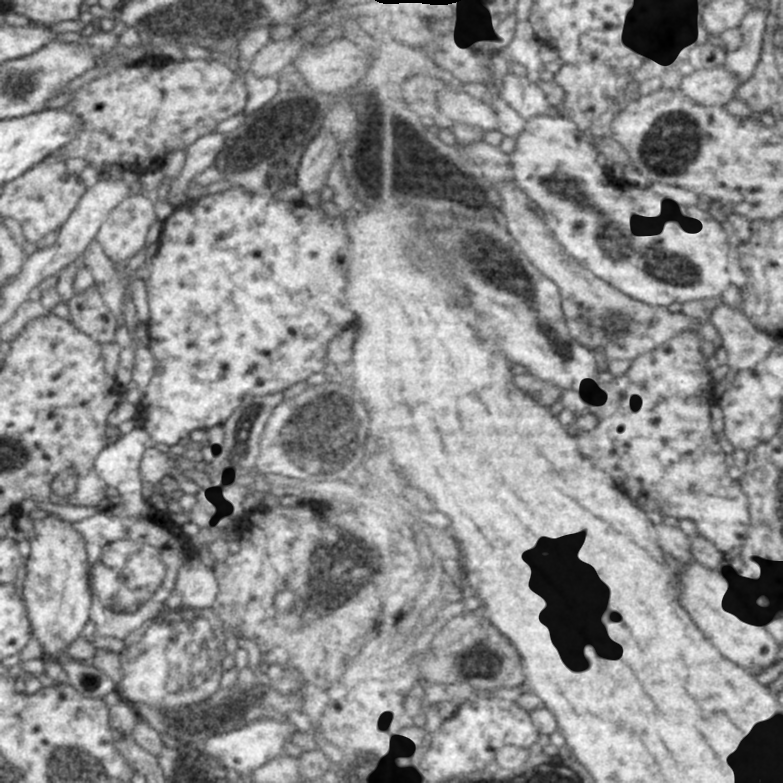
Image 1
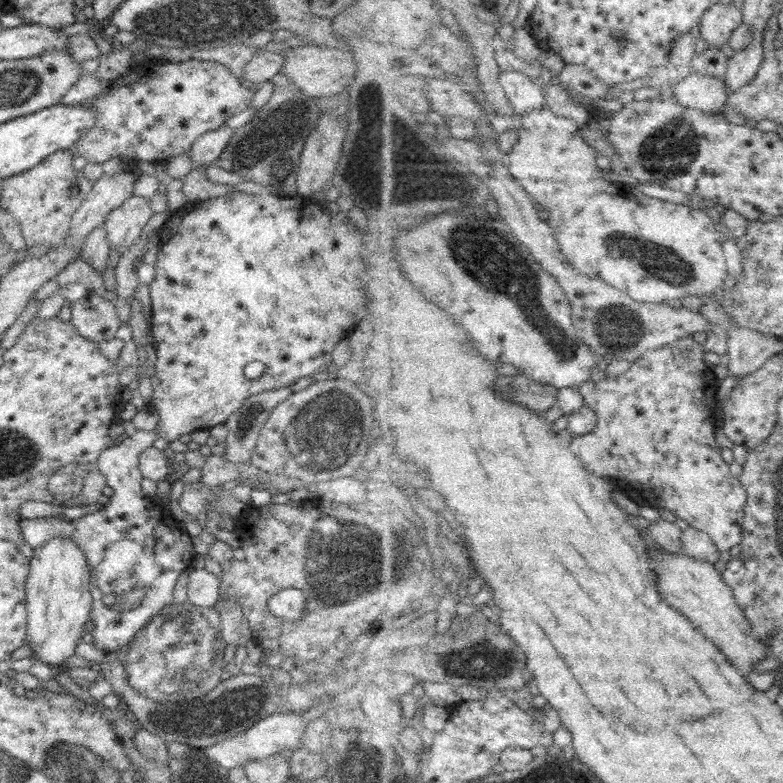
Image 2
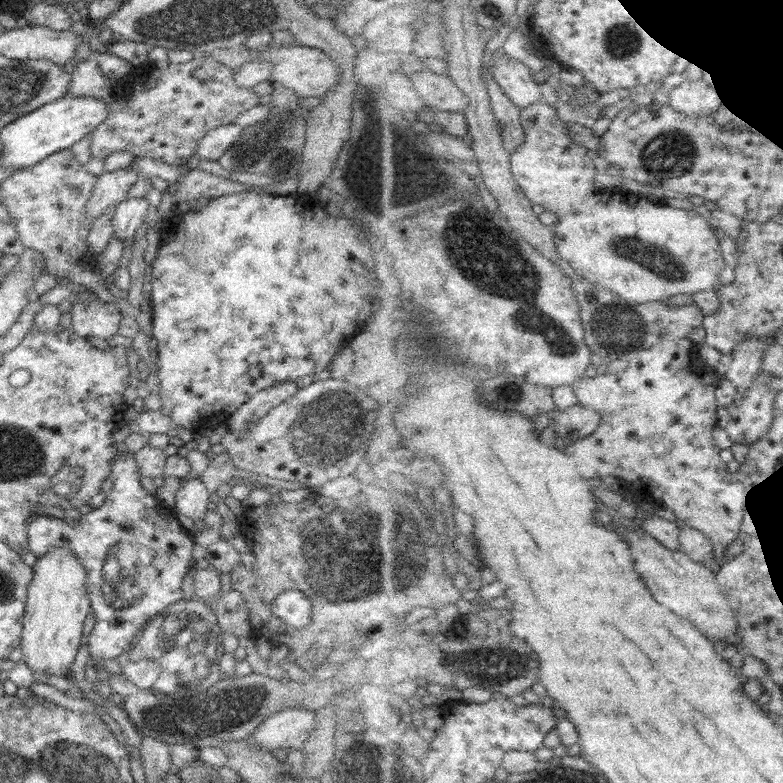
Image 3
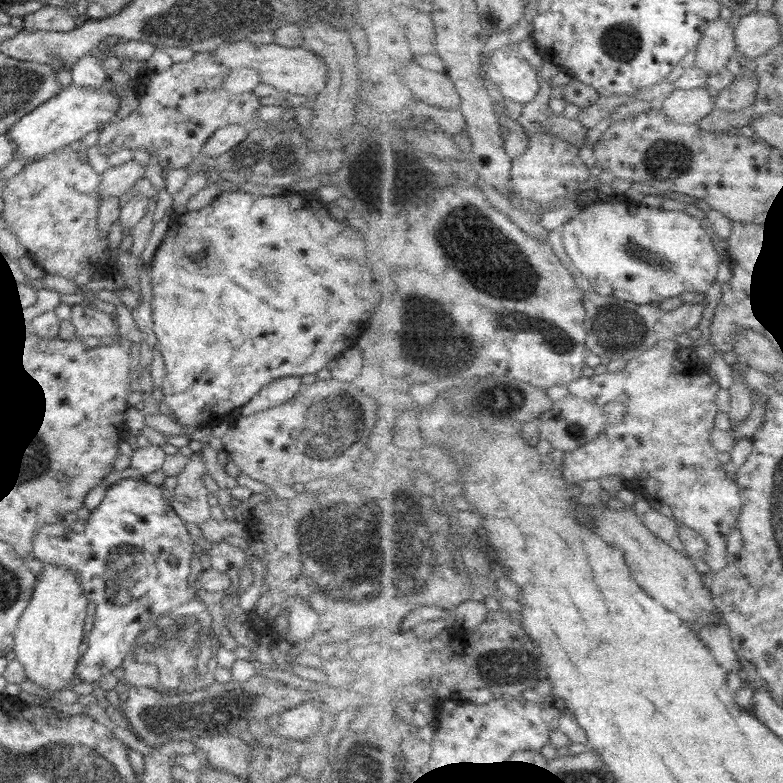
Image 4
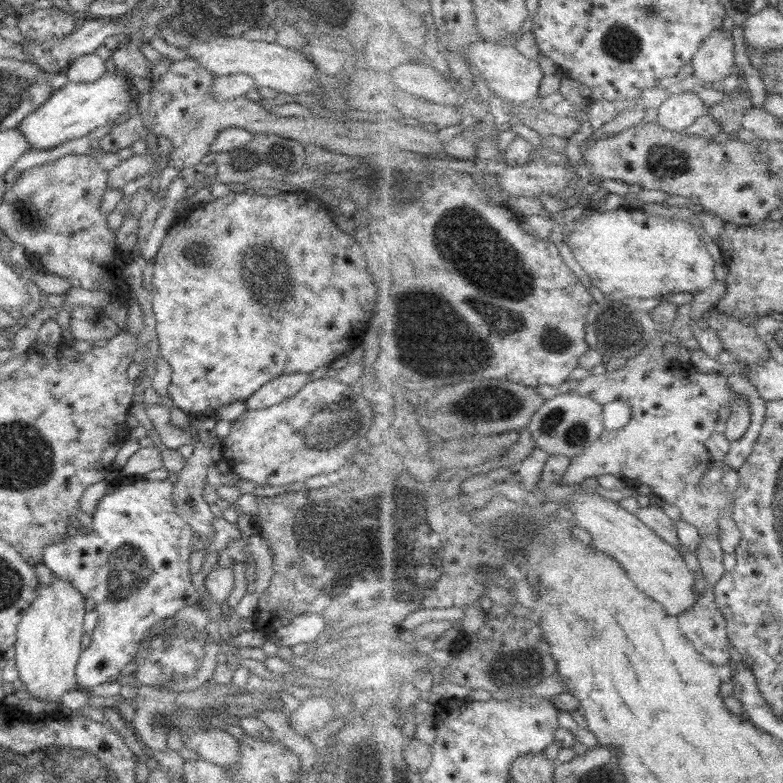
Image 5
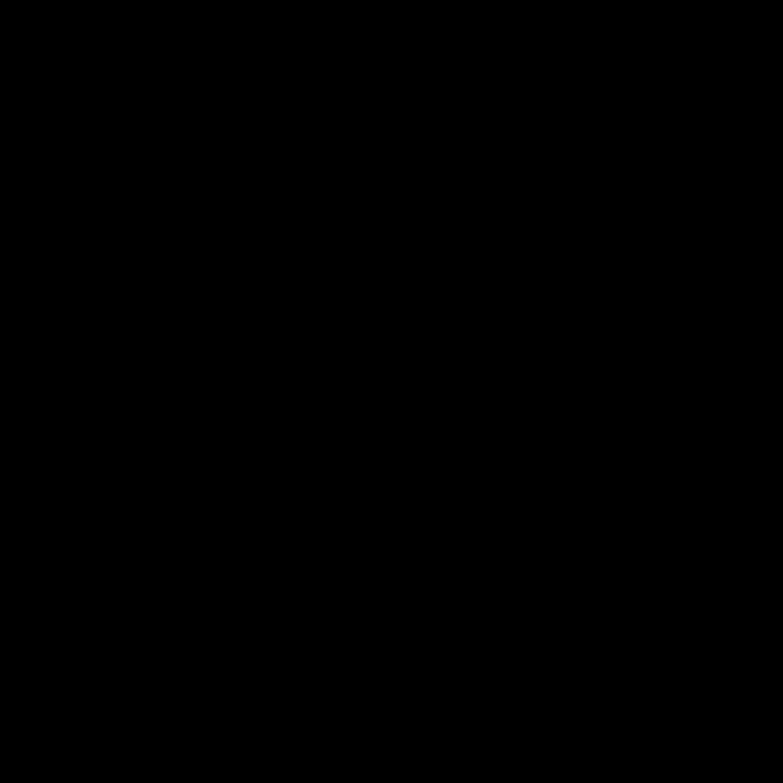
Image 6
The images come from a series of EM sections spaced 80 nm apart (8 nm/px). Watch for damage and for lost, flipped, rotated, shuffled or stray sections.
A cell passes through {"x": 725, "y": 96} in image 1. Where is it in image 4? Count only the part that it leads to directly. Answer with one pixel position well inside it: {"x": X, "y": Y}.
{"x": 686, "y": 106}

